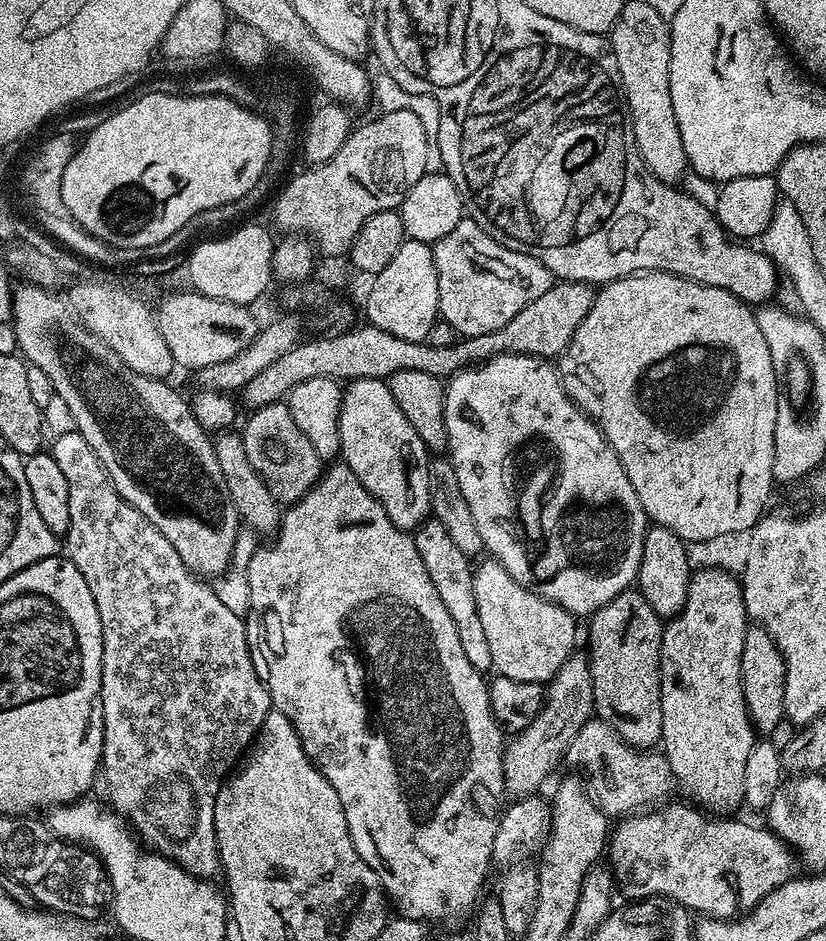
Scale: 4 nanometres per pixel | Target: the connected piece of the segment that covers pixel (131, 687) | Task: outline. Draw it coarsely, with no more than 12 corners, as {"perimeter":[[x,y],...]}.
{"perimeter":[[80,432],[111,807],[191,876],[266,714],[245,621]]}

